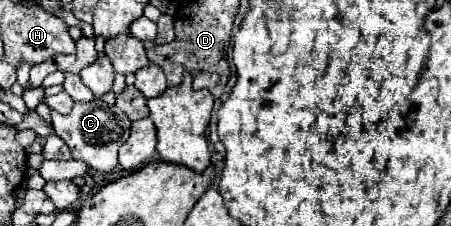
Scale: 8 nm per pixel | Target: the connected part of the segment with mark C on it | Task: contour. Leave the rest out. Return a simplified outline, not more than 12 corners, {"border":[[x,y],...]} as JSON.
{"border":[[116,105],[50,109],[72,159],[98,173],[116,169],[130,119]]}

